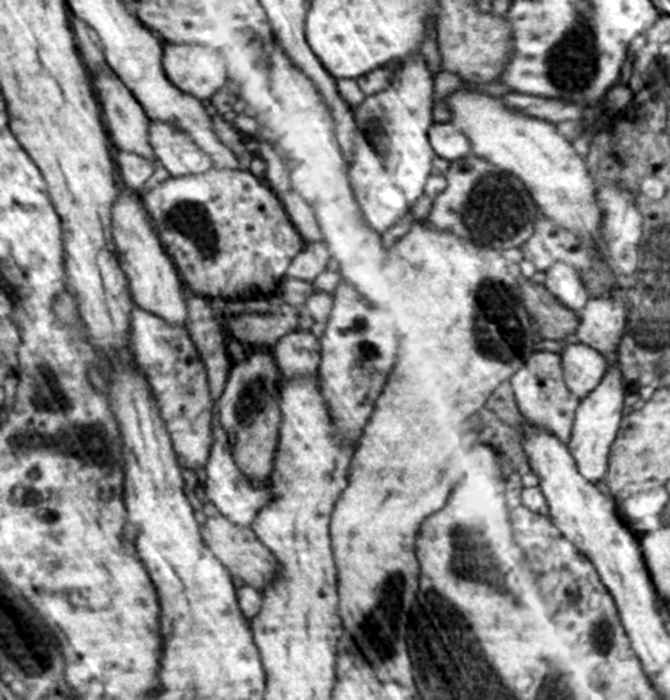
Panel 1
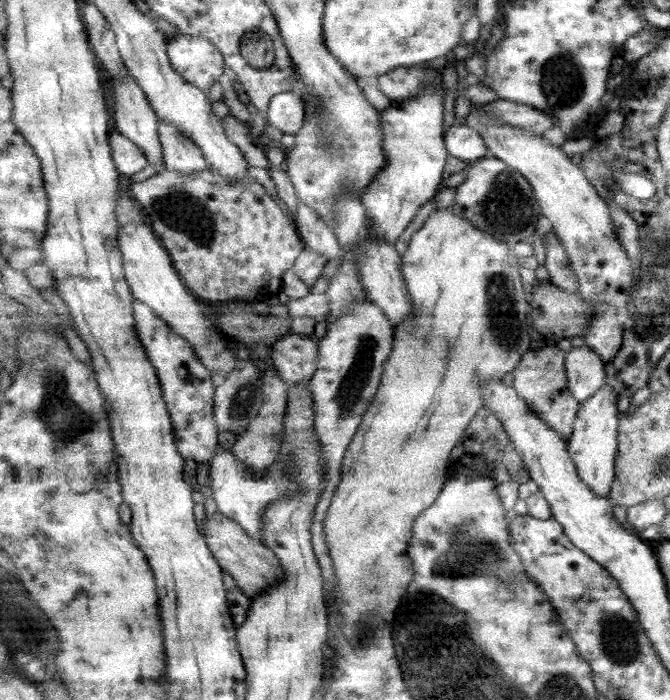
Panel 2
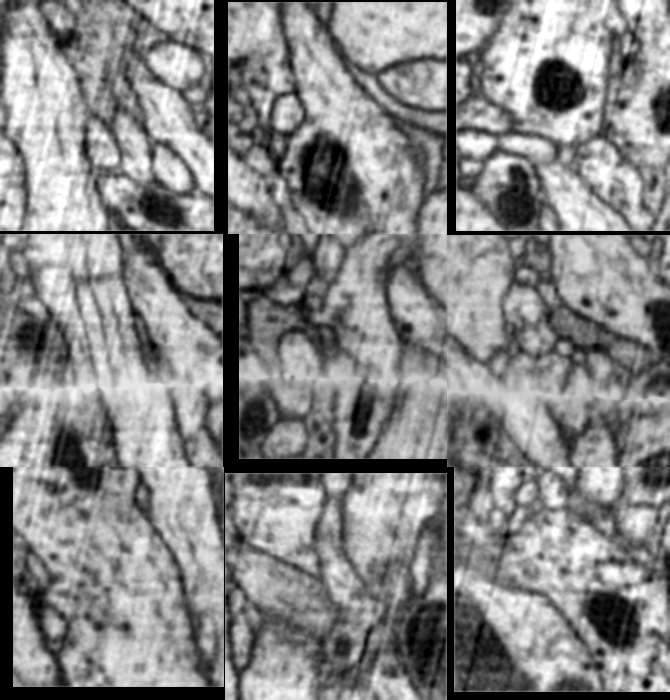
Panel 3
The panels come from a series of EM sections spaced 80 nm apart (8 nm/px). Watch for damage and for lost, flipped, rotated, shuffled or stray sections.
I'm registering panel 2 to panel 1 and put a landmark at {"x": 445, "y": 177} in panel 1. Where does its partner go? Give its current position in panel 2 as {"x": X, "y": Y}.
{"x": 459, "y": 176}

